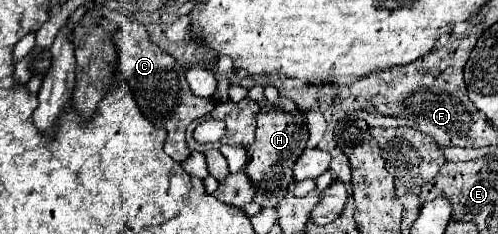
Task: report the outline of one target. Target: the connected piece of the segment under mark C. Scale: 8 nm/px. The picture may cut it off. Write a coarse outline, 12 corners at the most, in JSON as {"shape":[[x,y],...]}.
{"shape":[[137,21],[115,33],[123,81],[183,163],[185,129],[213,111]]}

